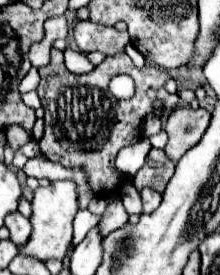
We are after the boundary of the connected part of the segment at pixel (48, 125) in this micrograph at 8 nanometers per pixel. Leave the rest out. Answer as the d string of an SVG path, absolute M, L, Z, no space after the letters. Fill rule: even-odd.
M53 48L51 62L39 68L41 84L37 88L43 108L45 108L45 134L39 142L39 148L51 162L63 166L83 168L89 174L89 182L97 194L111 196L113 190L119 190L121 176L115 172L115 156L121 148L131 146L141 138L141 122L153 112L153 100L163 100L165 110L175 108L175 96L165 90L165 82L171 80L171 74L163 68L145 64L137 68L131 58L121 52L109 56L89 74L71 74L65 68L63 52ZM115 74L127 74L135 80L135 96L129 100L117 100L109 92L109 80ZM75 106L75 112L73 112Z

